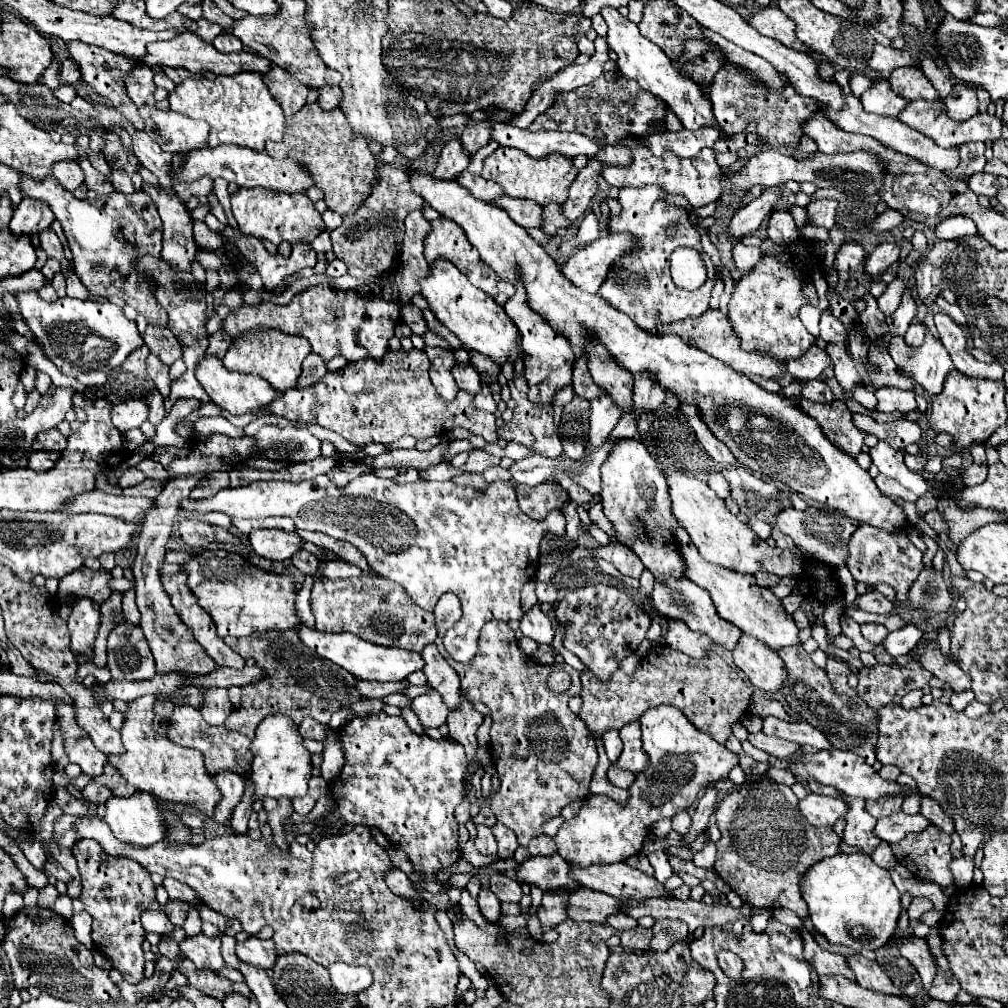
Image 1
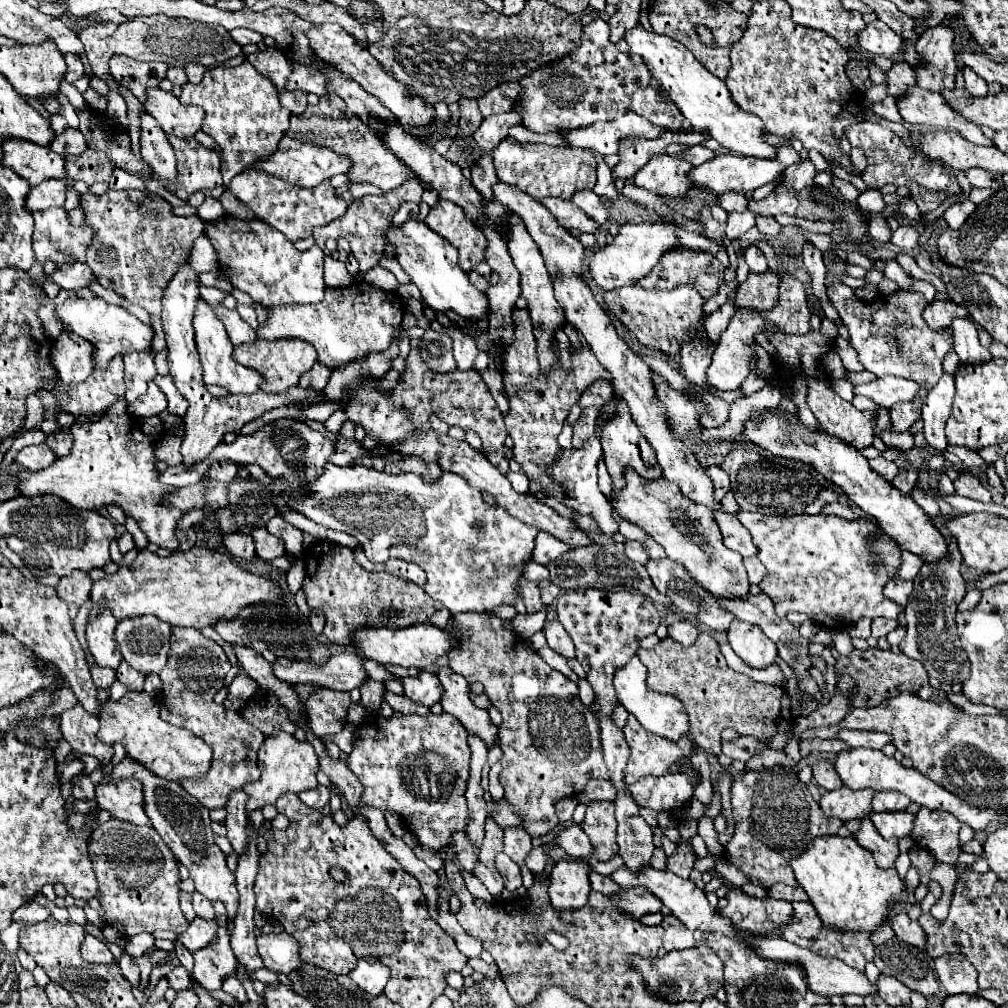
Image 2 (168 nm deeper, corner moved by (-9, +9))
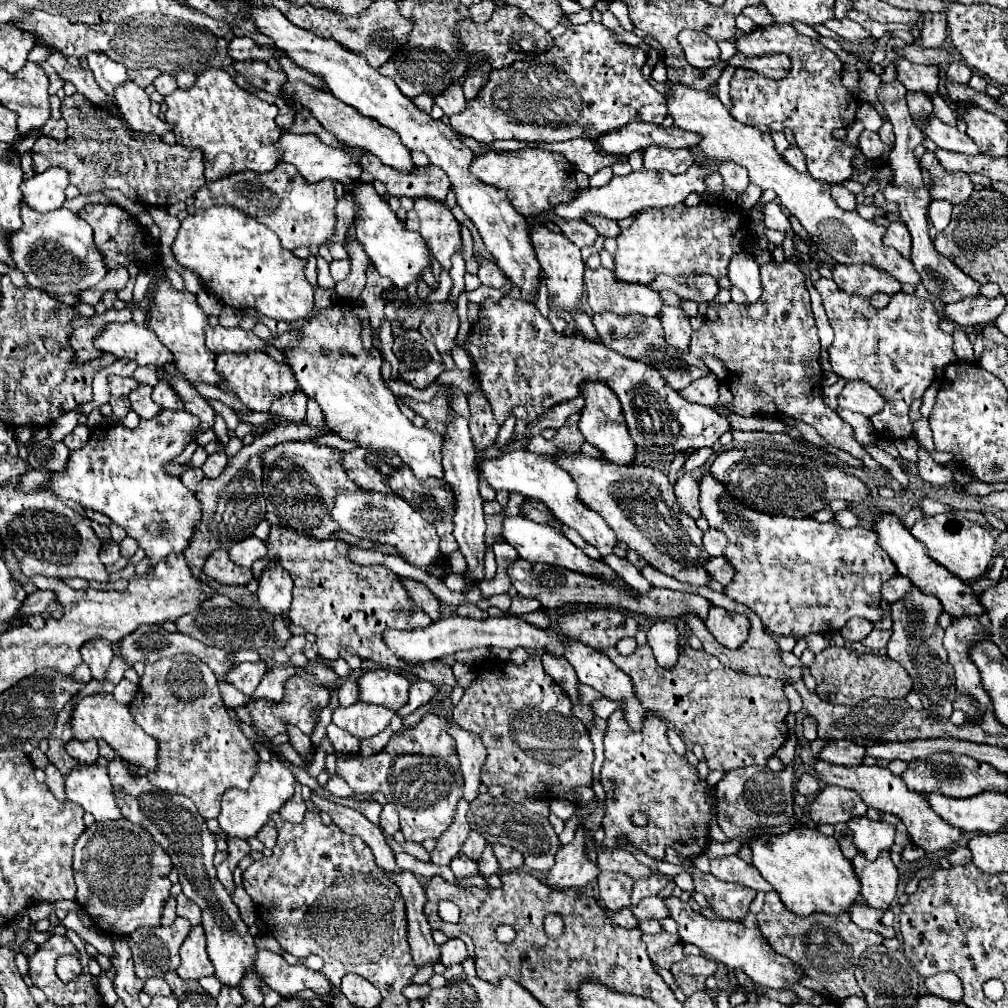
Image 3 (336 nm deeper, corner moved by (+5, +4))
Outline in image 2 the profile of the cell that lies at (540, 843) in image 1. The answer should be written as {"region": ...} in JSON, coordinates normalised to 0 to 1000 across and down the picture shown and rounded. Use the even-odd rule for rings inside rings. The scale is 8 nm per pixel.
{"region":[[[573,817],[560,821],[552,829],[552,837],[558,843],[562,843],[562,847],[565,847],[565,849],[587,849],[587,837],[585,837],[581,825]]]}

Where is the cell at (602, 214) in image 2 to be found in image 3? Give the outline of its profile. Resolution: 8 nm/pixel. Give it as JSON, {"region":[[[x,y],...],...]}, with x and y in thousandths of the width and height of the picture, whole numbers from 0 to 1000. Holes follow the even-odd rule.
{"region":[[[581,211],[579,215],[577,215],[581,221],[585,221],[595,233],[599,233],[599,235],[611,235],[613,231],[615,231],[615,225],[611,223],[611,219],[607,219],[607,217],[601,217],[601,215],[595,215],[595,213],[591,213],[591,211]]]}

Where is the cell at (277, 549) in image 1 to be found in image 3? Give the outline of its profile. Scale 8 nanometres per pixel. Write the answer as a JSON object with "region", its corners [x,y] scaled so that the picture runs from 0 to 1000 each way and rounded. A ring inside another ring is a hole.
{"region":[[[246,533],[238,539],[234,539],[226,549],[230,553],[230,557],[234,557],[236,561],[242,561],[242,563],[250,563],[252,557],[264,553],[264,539],[256,533]]]}

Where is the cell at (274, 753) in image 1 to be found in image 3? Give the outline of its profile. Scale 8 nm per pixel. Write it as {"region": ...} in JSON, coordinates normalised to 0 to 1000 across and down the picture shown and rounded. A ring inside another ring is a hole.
{"region":[[[270,747],[270,753],[266,757],[256,755],[254,757],[254,769],[250,771],[248,781],[244,785],[226,783],[220,789],[220,807],[216,809],[216,816],[218,816],[220,824],[226,830],[238,830],[238,832],[254,830],[254,826],[264,818],[268,807],[276,805],[292,789],[294,777],[296,777],[294,769],[278,755],[278,751],[274,747]]]}

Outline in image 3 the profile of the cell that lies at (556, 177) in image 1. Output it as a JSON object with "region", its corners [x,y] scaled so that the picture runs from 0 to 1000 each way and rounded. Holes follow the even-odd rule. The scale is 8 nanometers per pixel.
{"region":[[[486,148],[468,160],[468,174],[484,184],[500,188],[504,191],[506,201],[512,205],[512,209],[518,211],[520,215],[526,215],[526,217],[534,215],[538,211],[550,209],[552,203],[556,203],[556,201],[563,201],[569,195],[569,191],[573,189],[573,184],[569,178],[571,170],[569,170],[567,162],[556,152],[544,152],[538,148],[516,148],[516,150],[490,150],[490,148]]]}

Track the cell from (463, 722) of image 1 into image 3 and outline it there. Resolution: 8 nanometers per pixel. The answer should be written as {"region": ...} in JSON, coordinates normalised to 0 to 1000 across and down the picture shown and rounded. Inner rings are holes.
{"region":[[[456,793],[454,803],[452,803],[450,813],[448,813],[448,818],[433,834],[433,842],[427,846],[427,850],[433,858],[446,858],[448,850],[456,848],[456,840],[466,826],[466,818],[462,814],[464,803],[466,803],[466,797],[462,793]]]}

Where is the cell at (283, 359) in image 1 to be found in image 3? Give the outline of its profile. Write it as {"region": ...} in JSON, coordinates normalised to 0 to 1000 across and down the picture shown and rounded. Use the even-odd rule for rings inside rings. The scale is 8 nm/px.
{"region":[[[260,348],[218,350],[214,354],[214,368],[222,374],[222,380],[218,382],[218,386],[234,390],[238,394],[238,398],[250,408],[266,408],[274,394],[278,394],[286,388],[292,388],[296,384],[290,364],[284,360],[272,358],[268,352],[264,352]]]}

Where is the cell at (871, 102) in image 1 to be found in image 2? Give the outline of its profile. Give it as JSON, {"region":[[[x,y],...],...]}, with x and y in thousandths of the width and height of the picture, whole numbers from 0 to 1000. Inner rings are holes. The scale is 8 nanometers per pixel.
{"region":[[[905,85],[901,93],[891,99],[891,111],[897,121],[917,123],[931,129],[946,129],[966,143],[986,145],[984,139],[978,137],[968,123],[962,123],[948,109],[944,109],[933,91],[919,91],[913,85]]]}

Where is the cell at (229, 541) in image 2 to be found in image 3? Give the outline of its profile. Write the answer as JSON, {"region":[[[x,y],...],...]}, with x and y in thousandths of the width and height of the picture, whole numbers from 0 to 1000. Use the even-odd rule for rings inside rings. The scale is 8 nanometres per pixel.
{"region":[[[214,547],[206,553],[206,557],[202,559],[202,566],[204,570],[208,570],[210,574],[224,578],[224,580],[244,580],[250,572],[250,566],[246,563],[234,561],[228,553],[226,547]]]}

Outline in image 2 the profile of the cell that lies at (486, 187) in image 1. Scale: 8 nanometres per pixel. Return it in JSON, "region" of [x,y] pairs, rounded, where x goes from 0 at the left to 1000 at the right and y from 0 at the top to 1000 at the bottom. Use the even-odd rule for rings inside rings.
{"region":[[[500,181],[490,183],[490,198],[500,202],[502,206],[506,206],[522,222],[526,234],[530,236],[530,240],[534,242],[534,246],[536,246],[536,250],[540,254],[544,272],[548,276],[550,294],[556,300],[556,304],[560,306],[562,319],[571,323],[571,327],[577,331],[579,339],[587,345],[587,349],[591,351],[595,361],[607,371],[607,385],[609,385],[611,393],[617,393],[617,397],[623,401],[635,429],[641,433],[641,437],[651,446],[651,454],[653,454],[653,460],[657,464],[659,474],[671,478],[679,492],[683,492],[688,498],[698,500],[698,502],[708,506],[708,516],[712,518],[712,522],[716,526],[716,536],[718,536],[720,544],[736,550],[738,554],[740,552],[750,552],[752,546],[746,540],[744,528],[736,522],[736,518],[728,510],[716,508],[714,500],[710,500],[706,496],[706,488],[708,488],[706,476],[698,470],[698,464],[690,458],[687,446],[673,433],[669,433],[669,429],[665,427],[665,423],[661,419],[659,403],[649,395],[649,383],[645,379],[645,365],[611,331],[611,325],[609,325],[609,319],[607,319],[605,312],[591,300],[591,296],[589,296],[589,292],[587,292],[587,288],[585,288],[585,284],[581,280],[581,274],[579,274],[581,246],[577,244],[577,240],[569,232],[565,232],[558,222],[554,222],[554,218],[548,214],[548,210],[542,204],[538,204],[534,198],[522,194],[520,190],[516,190],[514,187],[510,187],[506,183],[500,183]]]}

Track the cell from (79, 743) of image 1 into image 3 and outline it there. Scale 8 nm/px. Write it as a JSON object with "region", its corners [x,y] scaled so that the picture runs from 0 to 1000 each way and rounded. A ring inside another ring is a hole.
{"region":[[[71,733],[69,737],[63,739],[65,745],[77,755],[77,757],[83,757],[83,759],[89,759],[97,753],[97,737],[95,735],[77,735],[77,733]]]}

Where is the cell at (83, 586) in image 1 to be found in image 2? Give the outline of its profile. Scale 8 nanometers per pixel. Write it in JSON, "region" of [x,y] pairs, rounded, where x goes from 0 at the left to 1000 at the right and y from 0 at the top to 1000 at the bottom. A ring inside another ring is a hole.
{"region":[[[71,567],[65,573],[60,573],[60,579],[56,581],[56,587],[60,595],[67,599],[85,599],[89,593],[89,583],[91,583],[91,573],[85,567]]]}

